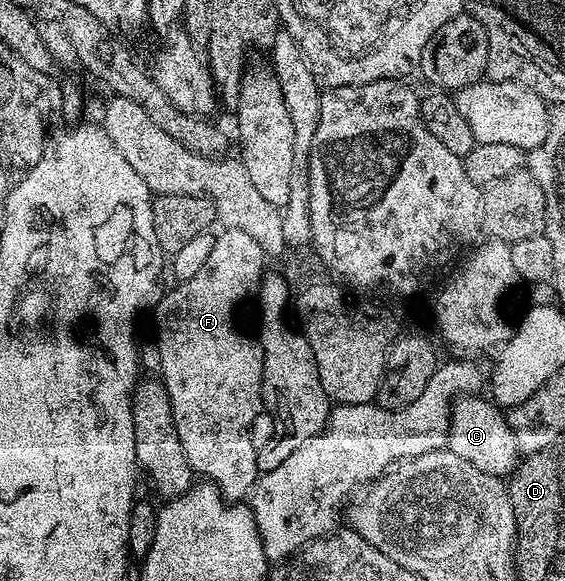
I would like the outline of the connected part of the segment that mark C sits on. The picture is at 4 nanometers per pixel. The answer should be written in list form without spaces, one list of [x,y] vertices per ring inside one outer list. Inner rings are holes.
[[[463,395],[452,404],[447,448],[461,455],[461,459],[473,463],[477,471],[485,471],[485,475],[507,479],[521,460],[519,444],[515,433],[509,427],[504,410],[496,405],[494,400],[484,397]]]

